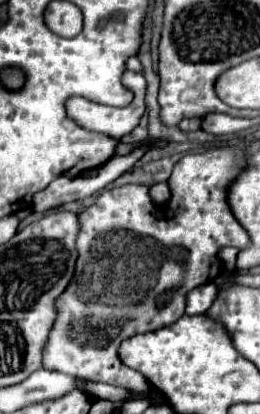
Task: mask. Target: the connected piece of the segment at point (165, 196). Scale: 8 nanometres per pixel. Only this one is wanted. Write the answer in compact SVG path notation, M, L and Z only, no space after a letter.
M167 182L157 183L150 189L150 196L154 203L166 203L170 197L170 188Z

